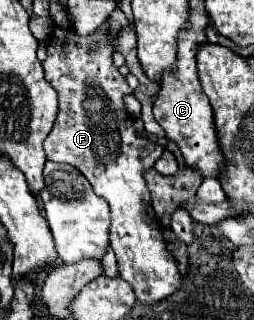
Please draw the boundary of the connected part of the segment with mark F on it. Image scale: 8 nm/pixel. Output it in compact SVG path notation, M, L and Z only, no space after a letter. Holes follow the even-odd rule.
M109 24L99 26L91 36L81 38L73 30L55 26L47 60L43 62L45 80L59 94L59 114L43 148L47 160L71 164L91 182L97 196L105 198L111 208L111 248L117 256L119 276L131 284L135 296L143 304L155 304L183 286L175 256L167 250L163 228L151 206L151 192L145 182L145 172L161 158L163 146L135 134L133 118L125 112L123 96L133 90L111 62L115 48L107 36ZM99 42L99 50L91 52L89 44Z

